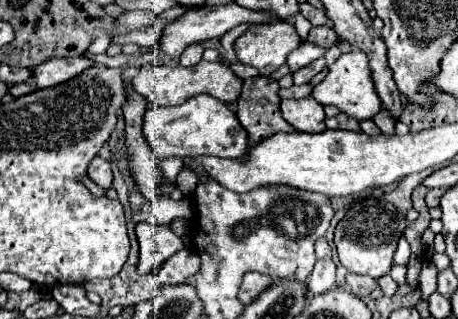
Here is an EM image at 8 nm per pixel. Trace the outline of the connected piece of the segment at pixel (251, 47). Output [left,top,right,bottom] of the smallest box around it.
[235,20,301,76]

